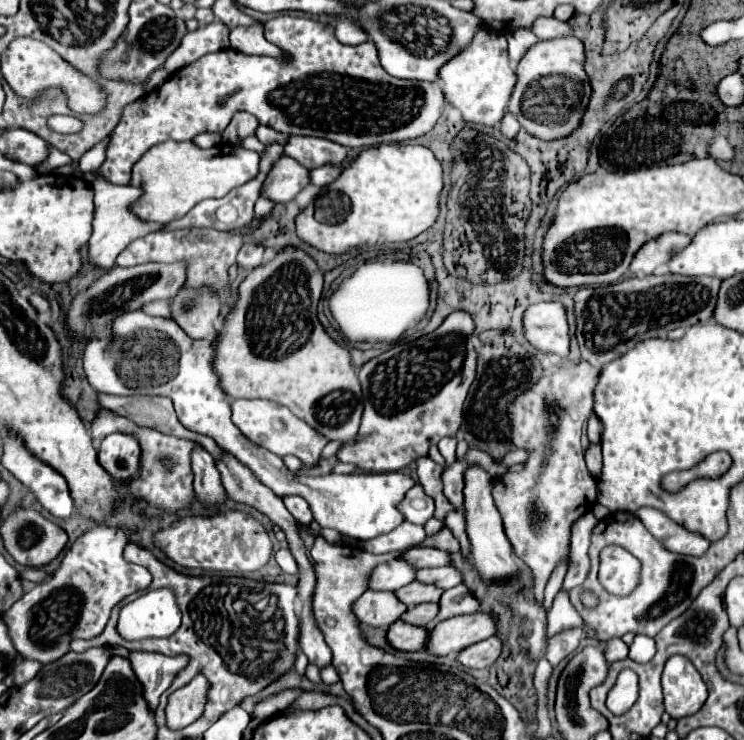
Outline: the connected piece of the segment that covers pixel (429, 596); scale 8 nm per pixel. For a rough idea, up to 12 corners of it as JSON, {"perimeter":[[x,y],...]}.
{"perimeter":[[414,581],[398,589],[408,607],[440,601],[444,591],[436,585]]}

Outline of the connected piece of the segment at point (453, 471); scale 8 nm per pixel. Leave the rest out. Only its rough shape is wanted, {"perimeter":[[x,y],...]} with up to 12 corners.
{"perimeter":[[452,463],[442,473],[444,495],[462,511],[464,463]]}

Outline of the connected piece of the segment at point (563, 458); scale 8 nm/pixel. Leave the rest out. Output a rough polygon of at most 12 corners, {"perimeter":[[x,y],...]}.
{"perimeter":[[560,367],[508,409],[526,469],[494,483],[544,597],[596,479],[580,431],[598,371]]}

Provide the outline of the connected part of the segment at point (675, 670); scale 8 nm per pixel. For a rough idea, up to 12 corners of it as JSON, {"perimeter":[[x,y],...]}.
{"perimeter":[[672,655],[662,673],[666,711],[696,713],[708,697],[698,669]]}

